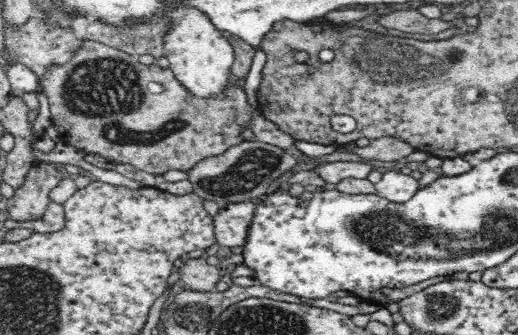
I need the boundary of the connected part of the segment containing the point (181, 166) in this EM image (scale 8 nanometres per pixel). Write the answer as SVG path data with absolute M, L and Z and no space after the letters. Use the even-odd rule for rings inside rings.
M83 39L80 44L71 52L69 59L66 62L51 64L38 78L39 92L47 98L49 104L49 111L51 113L50 121L58 129L60 141L64 144L72 145L77 150L81 150L84 154L94 153L103 158L107 158L114 165L119 163L131 164L133 167L147 173L160 175L172 169L181 171L190 170L194 165L199 164L203 159L212 156L219 156L231 146L237 145L243 141L239 136L239 131L242 125L248 126L248 119L251 112L257 110L258 107L251 107L244 98L244 90L237 88L233 84L233 79L227 82L227 85L214 96L201 97L193 92L187 90L177 76L173 73L171 68L163 68L157 63L144 65L139 62L138 55L125 53L121 49L112 48L111 46L99 43L90 39Z

